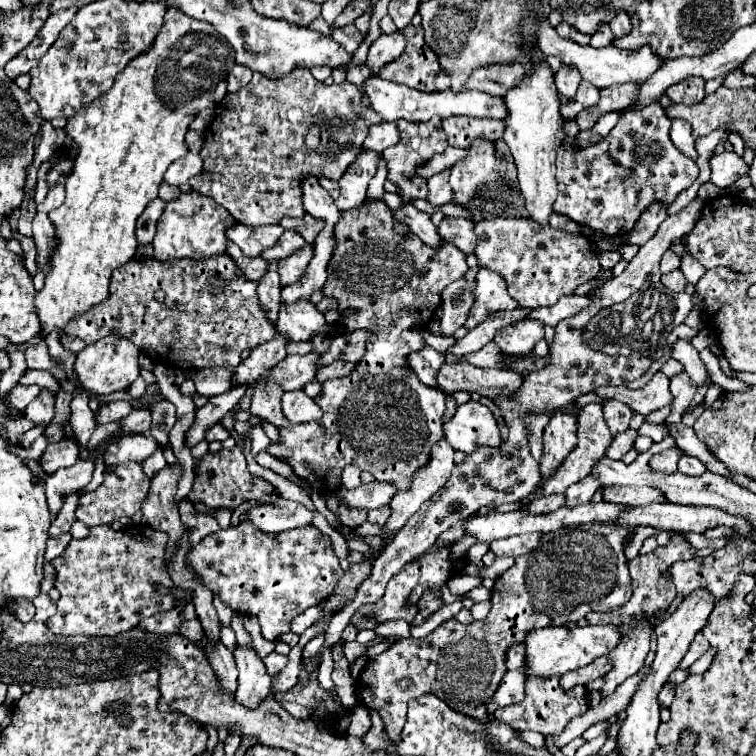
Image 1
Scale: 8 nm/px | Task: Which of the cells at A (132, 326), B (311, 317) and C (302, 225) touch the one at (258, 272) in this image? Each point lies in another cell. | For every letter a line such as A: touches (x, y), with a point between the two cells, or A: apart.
A: touches (238, 266)
B: apart
C: apart

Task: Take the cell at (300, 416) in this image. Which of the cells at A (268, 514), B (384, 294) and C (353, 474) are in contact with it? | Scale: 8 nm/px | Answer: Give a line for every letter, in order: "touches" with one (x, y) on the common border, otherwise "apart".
A: apart
B: touches (310, 421)
C: apart

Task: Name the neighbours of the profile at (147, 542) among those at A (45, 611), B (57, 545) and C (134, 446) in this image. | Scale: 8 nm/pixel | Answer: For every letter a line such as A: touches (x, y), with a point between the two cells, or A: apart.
A: touches (54, 614)
B: touches (63, 551)
C: apart

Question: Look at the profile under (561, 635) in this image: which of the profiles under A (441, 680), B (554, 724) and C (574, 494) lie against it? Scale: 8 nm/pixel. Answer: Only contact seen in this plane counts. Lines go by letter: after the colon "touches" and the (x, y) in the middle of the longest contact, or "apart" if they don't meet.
A: touches (541, 627)
B: touches (543, 677)
C: apart

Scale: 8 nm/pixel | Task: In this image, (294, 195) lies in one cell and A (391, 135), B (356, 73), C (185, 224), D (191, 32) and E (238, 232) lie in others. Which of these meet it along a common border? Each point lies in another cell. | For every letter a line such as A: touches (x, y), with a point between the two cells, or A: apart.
A: touches (367, 132)
B: touches (355, 85)
C: touches (217, 203)
D: touches (222, 100)
E: touches (257, 225)

